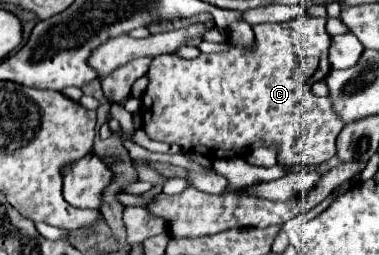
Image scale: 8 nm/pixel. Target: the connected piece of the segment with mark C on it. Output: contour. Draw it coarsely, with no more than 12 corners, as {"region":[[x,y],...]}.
{"region":[[326,17],[146,73],[148,137],[208,159],[336,155]]}

